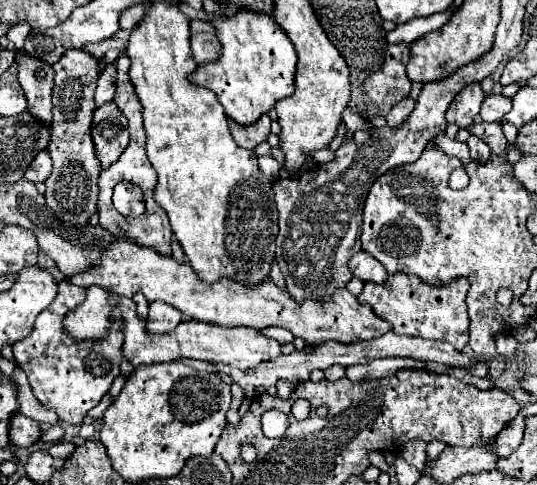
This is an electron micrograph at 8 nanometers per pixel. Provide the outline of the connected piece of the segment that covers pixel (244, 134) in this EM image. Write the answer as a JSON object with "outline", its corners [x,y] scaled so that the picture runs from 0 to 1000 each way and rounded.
{"outline":[[[492,235],[484,239],[484,247],[477,247],[473,256],[462,256],[462,260],[451,260],[451,256],[436,256],[436,247],[425,247],[425,260],[428,260],[428,272],[436,280],[436,293],[451,305],[473,305],[477,297],[492,293],[495,280],[503,276],[503,239]]]}

